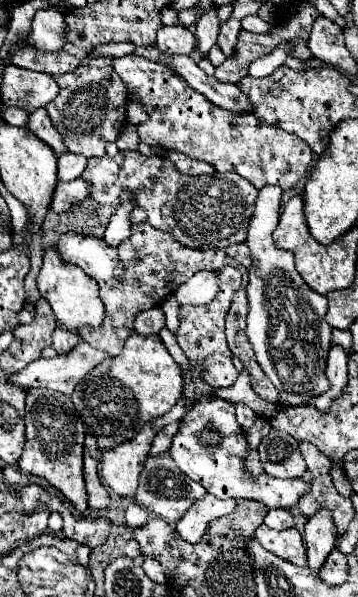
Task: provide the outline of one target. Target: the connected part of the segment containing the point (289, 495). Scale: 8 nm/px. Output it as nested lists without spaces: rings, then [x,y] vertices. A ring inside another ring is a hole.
[[[189,368],[189,374],[191,374],[193,382],[189,386],[185,386],[183,394],[189,398],[201,400],[201,404],[195,404],[193,408],[187,410],[187,414],[181,420],[183,422],[181,428],[173,438],[169,452],[175,460],[175,464],[179,466],[179,470],[183,474],[187,474],[191,480],[199,482],[209,494],[213,494],[219,500],[247,498],[247,500],[257,500],[257,502],[265,504],[269,510],[297,508],[299,498],[309,492],[309,482],[305,482],[305,480],[277,480],[277,478],[265,476],[265,474],[261,474],[257,480],[249,480],[243,472],[243,458],[249,450],[247,450],[245,434],[235,420],[235,406],[227,400],[211,398],[209,394],[213,392],[213,388],[205,388],[205,384],[201,384],[197,380],[197,368]],[[205,424],[213,424],[213,428],[217,428],[217,432],[221,434],[223,440],[219,446],[201,446],[197,442],[197,432],[201,432],[201,428],[205,428]]]

